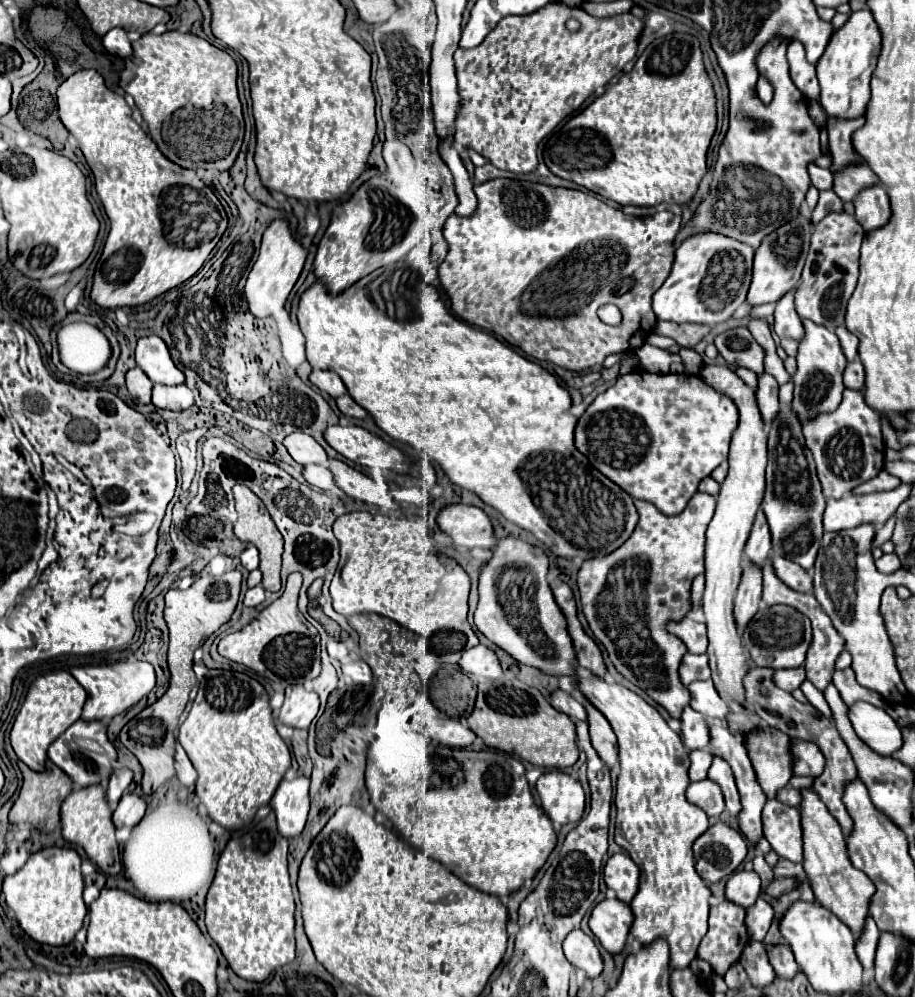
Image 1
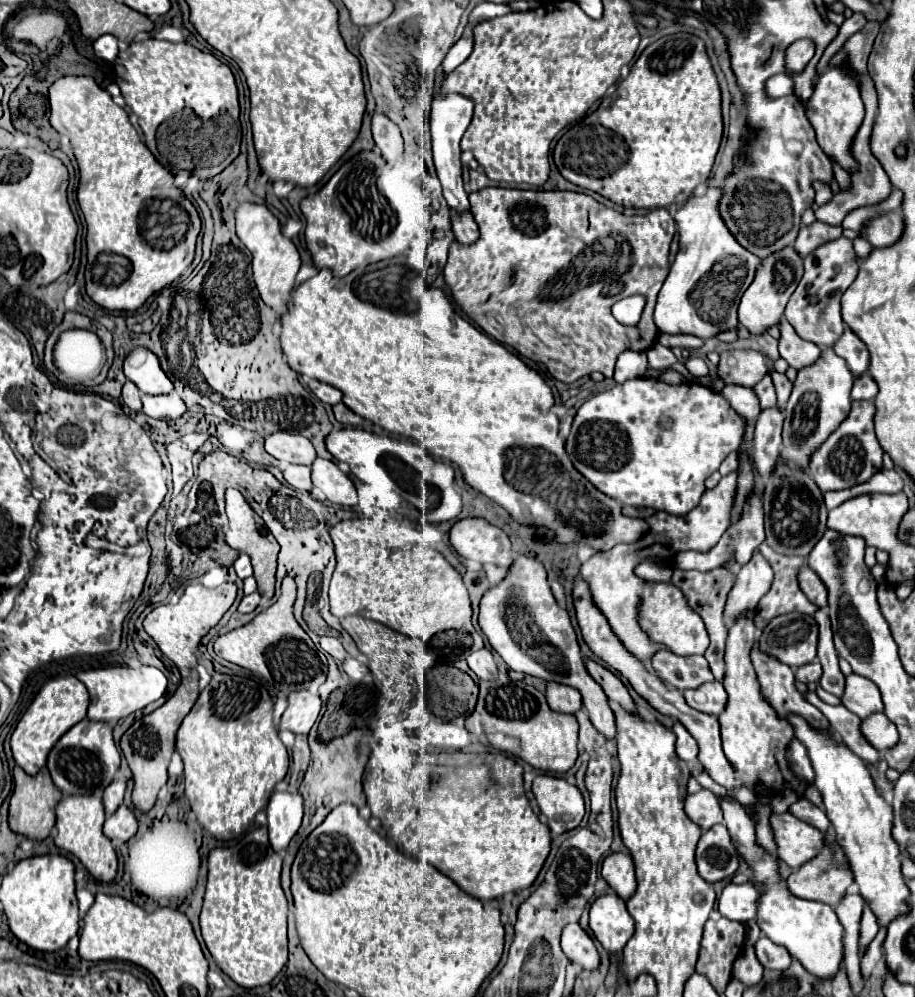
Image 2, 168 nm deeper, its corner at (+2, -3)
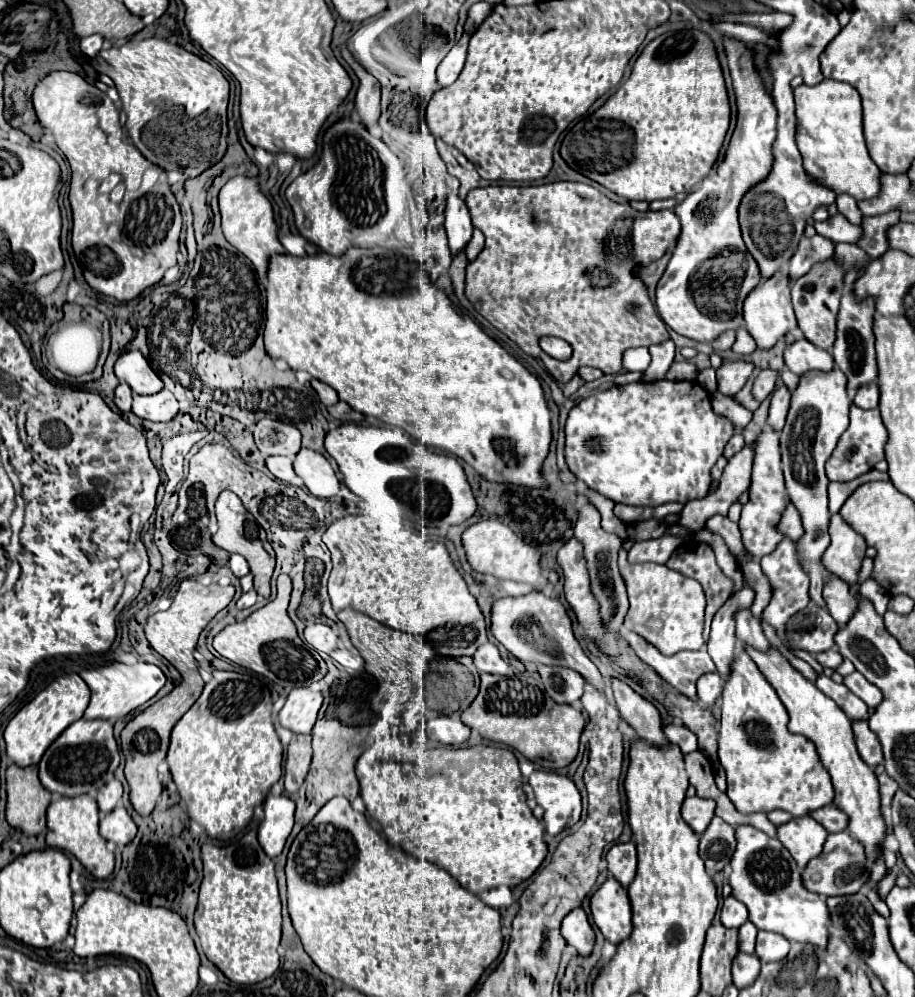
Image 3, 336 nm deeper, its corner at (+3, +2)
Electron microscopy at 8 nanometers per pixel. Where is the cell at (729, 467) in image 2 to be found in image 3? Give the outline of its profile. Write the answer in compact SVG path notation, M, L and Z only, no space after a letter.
M736 433L736 435L728 441L728 445L726 445L726 449L724 449L724 457L726 457L726 459L730 459L730 457L732 457L732 455L736 455L742 447L744 447L744 439L742 439L742 435L740 435L740 433Z

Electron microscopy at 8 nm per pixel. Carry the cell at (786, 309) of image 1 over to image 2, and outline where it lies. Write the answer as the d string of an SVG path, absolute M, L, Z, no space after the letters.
M781 320L779 330L781 330L779 354L781 354L783 360L787 360L787 364L791 368L801 370L805 366L815 364L815 360L819 360L821 350L815 344L799 338L799 334L795 332L795 328L791 328L791 324L787 320Z

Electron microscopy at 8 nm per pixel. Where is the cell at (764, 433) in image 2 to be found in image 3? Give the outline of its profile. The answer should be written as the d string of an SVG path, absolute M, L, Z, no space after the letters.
M772 429L762 431L756 437L750 501L742 507L742 515L740 515L740 521L738 521L742 539L744 539L744 547L754 555L754 559L760 559L762 555L768 555L784 539L782 533L776 531L776 525L778 525L778 519L780 519L786 503L788 503L788 495L786 495L784 477L782 477L782 465L780 465L778 433L772 431Z

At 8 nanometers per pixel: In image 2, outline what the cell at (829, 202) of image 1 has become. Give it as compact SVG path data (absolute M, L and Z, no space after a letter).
M815 222L811 226L803 226L795 240L795 250L801 256L809 256L819 244L827 240L835 240L841 234L841 226L827 226L823 222Z

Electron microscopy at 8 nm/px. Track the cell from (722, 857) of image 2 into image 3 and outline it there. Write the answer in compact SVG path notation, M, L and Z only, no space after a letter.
M714 817L708 829L700 835L700 857L706 863L708 875L722 871L736 849L734 827L730 827L720 817Z

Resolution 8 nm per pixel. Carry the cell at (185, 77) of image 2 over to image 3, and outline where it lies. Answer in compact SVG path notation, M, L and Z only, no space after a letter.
M158 37L140 41L128 39L124 45L112 45L110 49L100 51L100 57L104 57L104 61L112 67L110 77L114 79L122 99L130 139L148 161L166 171L172 171L178 165L184 169L186 177L198 177L224 157L228 149L226 109L230 99L230 83L216 65L182 49L176 43L168 43L166 39Z

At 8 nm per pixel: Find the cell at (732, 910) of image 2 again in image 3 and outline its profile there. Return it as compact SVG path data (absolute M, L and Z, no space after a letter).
M728 895L722 903L722 923L726 927L742 927L746 921L748 921L746 905Z

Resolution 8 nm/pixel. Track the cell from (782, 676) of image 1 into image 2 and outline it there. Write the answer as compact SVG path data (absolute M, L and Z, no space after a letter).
M811 662L811 664L805 664L803 668L797 668L795 672L795 678L805 682L805 684L811 684L811 682L817 682L819 676L823 674L823 668L819 662Z

